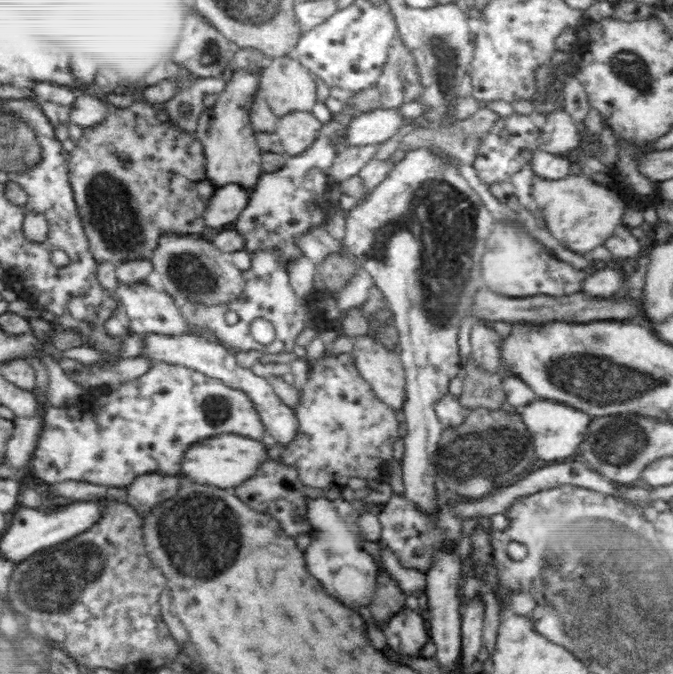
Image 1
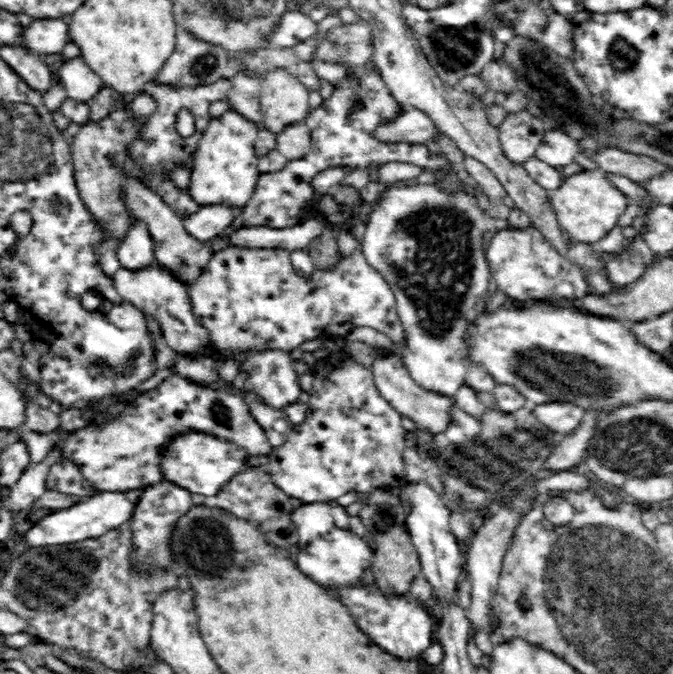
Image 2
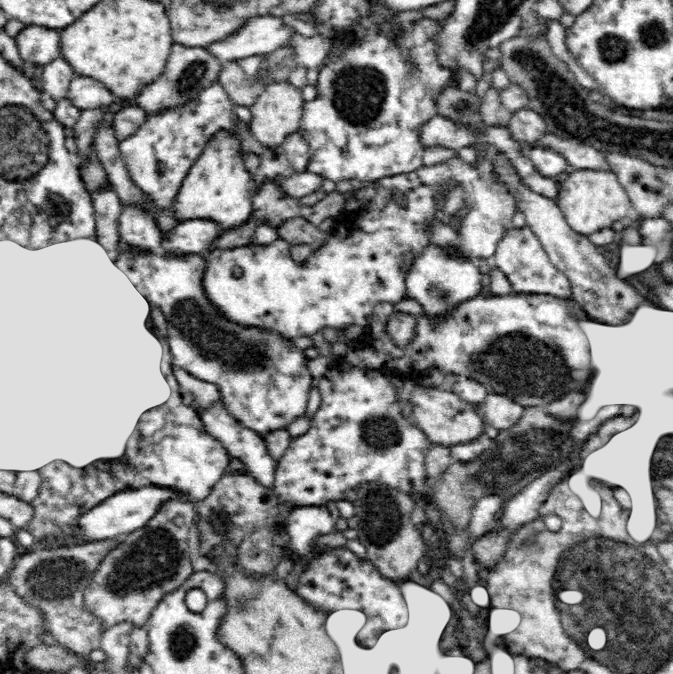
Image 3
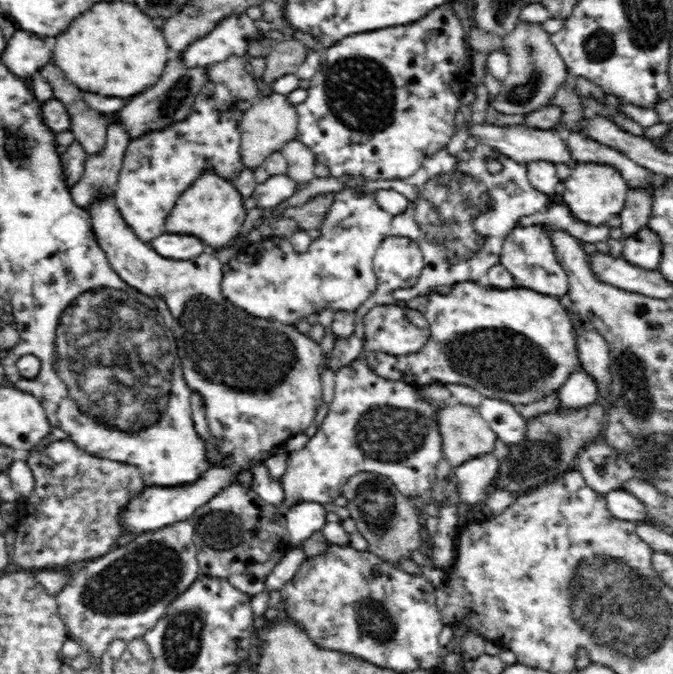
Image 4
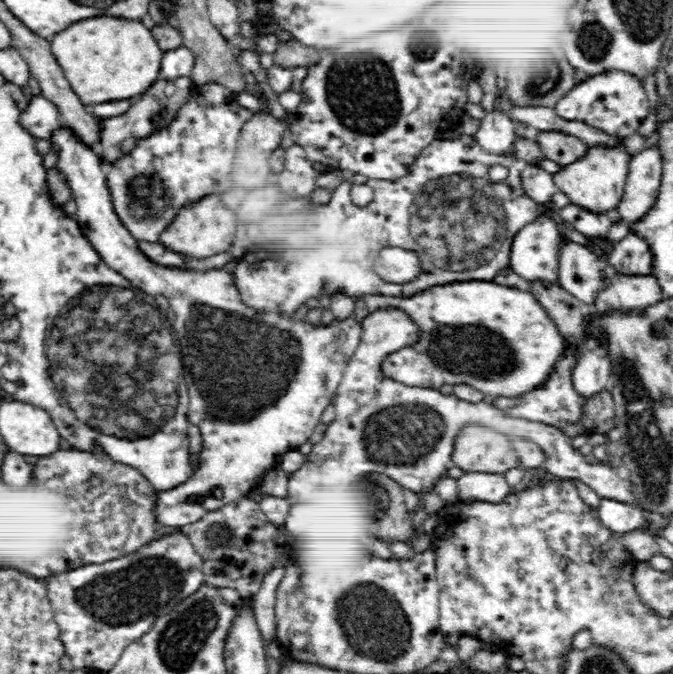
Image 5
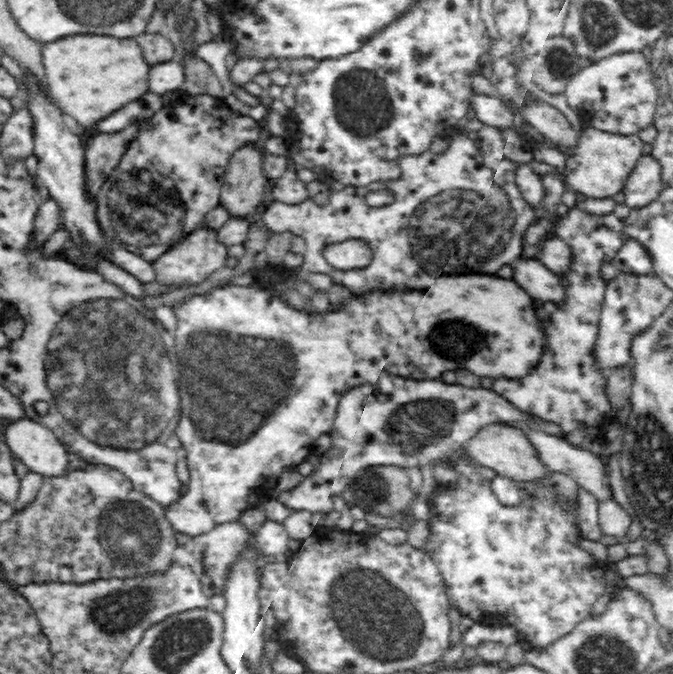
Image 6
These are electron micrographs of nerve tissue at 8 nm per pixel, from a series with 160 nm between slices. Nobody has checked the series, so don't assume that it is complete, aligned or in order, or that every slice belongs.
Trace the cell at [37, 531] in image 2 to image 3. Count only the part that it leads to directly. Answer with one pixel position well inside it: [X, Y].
[122, 514]

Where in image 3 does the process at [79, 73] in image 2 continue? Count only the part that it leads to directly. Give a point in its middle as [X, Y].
[88, 95]

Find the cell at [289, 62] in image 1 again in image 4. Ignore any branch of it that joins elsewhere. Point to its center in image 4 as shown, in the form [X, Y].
[267, 127]

